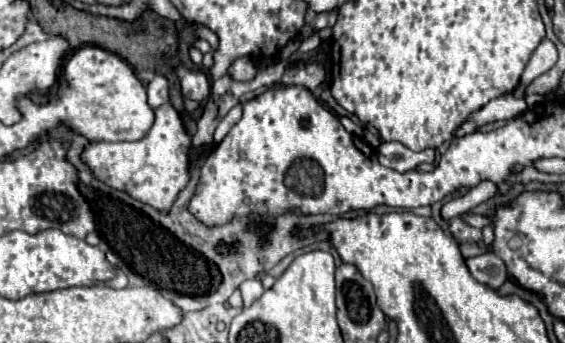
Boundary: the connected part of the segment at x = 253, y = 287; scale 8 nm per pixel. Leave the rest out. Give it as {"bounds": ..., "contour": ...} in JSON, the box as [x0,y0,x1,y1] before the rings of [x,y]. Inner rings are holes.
{"bounds":[240,278,264,308],"contour":[[[252,278],[252,280],[246,280],[240,284],[240,292],[242,292],[242,298],[244,298],[244,306],[248,308],[256,298],[262,296],[264,288],[262,288],[262,282],[258,278]]]}

